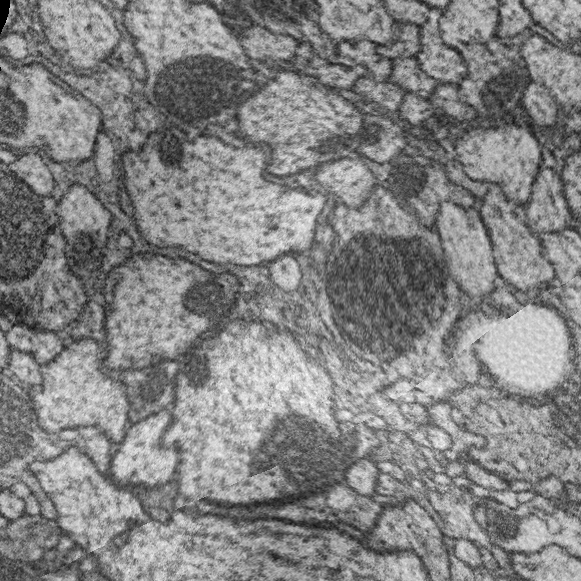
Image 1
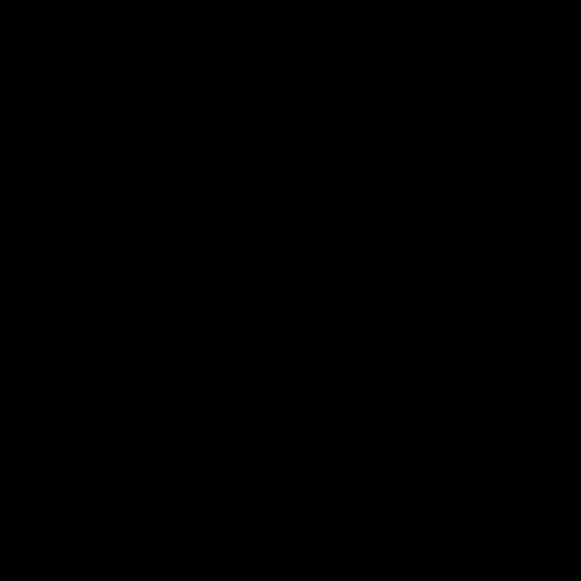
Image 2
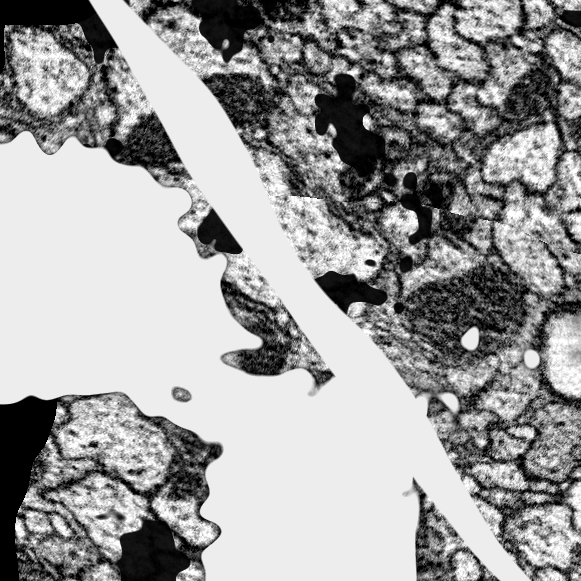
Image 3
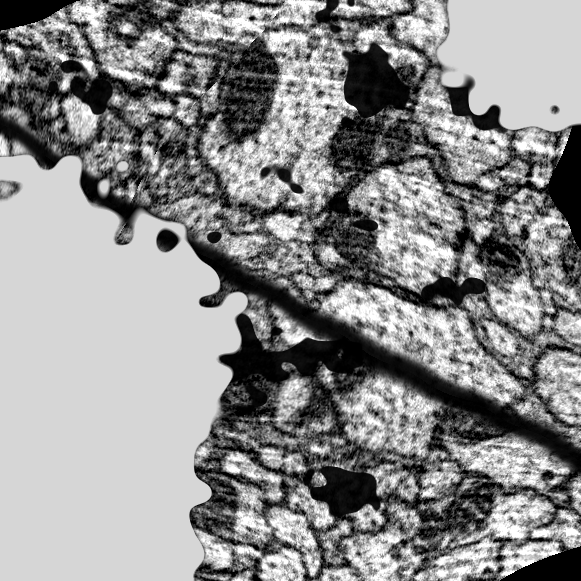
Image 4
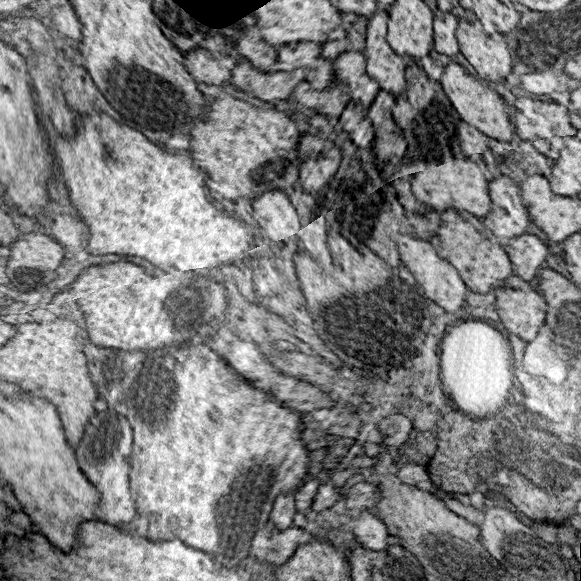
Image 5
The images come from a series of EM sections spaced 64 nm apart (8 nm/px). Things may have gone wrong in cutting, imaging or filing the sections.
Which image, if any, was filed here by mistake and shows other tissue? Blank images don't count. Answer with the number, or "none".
none

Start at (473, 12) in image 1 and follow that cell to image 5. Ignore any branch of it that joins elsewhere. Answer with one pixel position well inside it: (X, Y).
(411, 24)

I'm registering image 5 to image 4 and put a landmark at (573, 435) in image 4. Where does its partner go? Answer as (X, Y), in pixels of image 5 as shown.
(22, 39)

